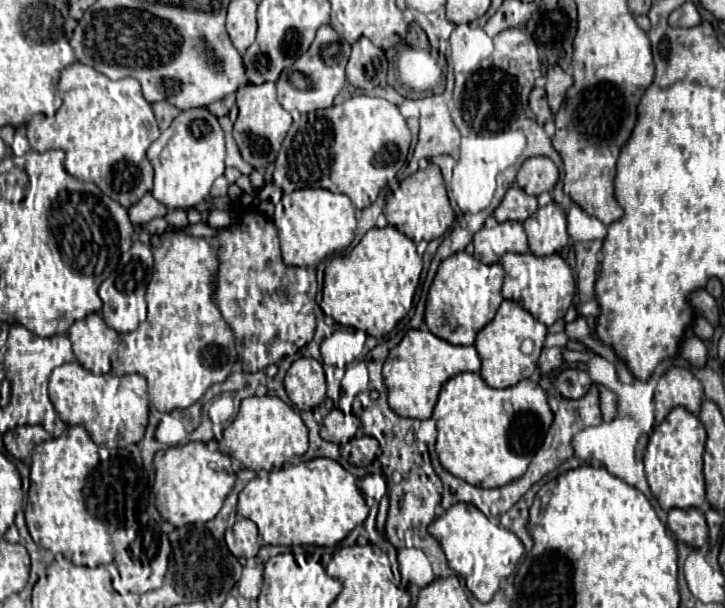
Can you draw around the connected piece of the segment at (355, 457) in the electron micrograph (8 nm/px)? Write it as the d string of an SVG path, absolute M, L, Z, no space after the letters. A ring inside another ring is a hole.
M354 437L348 445L350 445L350 451L346 459L356 467L370 465L378 455L378 441L374 437Z

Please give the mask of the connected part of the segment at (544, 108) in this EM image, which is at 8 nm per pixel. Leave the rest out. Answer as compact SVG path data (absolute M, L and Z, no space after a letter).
M534 87L528 101L530 101L530 107L534 111L534 117L536 117L538 125L544 125L548 119L552 119L552 111L550 111L550 107L546 103L546 91L544 89Z

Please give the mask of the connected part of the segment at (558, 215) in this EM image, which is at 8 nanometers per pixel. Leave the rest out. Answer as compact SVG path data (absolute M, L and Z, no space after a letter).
M556 203L540 207L522 225L528 235L530 251L534 255L558 253L568 243L566 213Z

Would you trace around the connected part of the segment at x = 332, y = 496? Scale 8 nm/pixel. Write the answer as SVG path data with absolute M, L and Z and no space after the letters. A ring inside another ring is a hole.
M312 459L300 465L260 473L238 497L238 513L258 525L268 545L336 547L356 525L368 517L368 505L350 475L338 461Z

